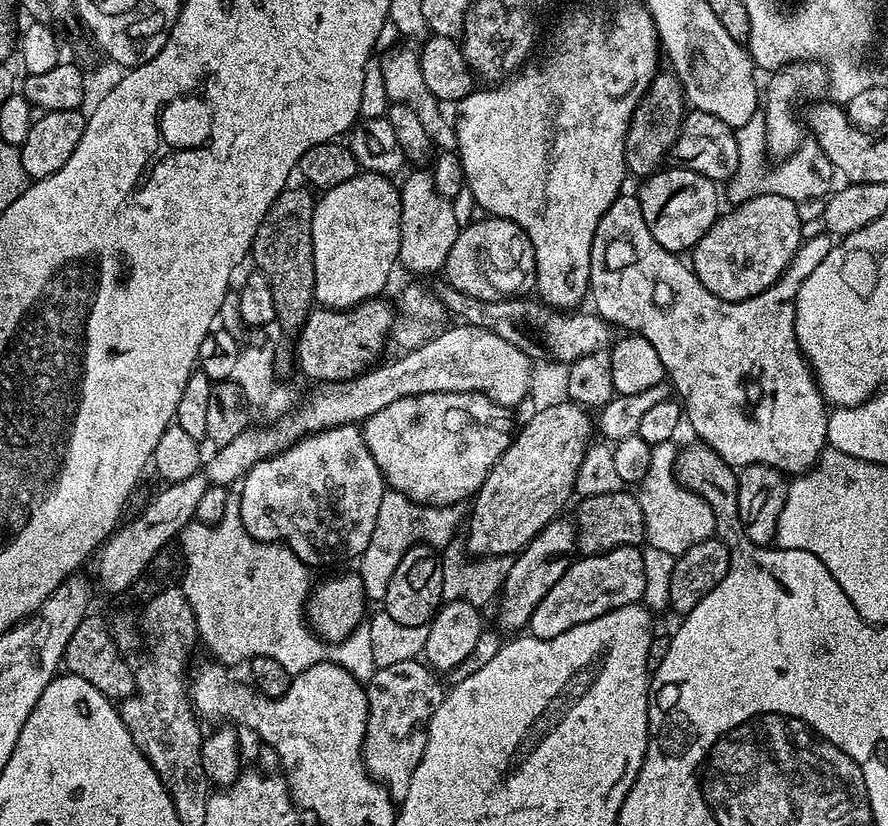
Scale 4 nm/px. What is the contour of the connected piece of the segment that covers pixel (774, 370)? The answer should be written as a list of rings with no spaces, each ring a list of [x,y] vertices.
[[[635,195],[617,196],[606,214],[602,214],[598,230],[594,230],[588,279],[591,307],[608,324],[646,338],[646,342],[654,346],[675,395],[682,401],[687,423],[689,420],[700,435],[697,437],[733,469],[765,464],[785,474],[803,474],[815,464],[828,443],[829,409],[796,340],[798,290],[802,290],[802,282],[814,274],[818,262],[826,258],[834,243],[833,237],[819,235],[809,235],[801,243],[783,275],[771,288],[748,300],[724,301],[706,290],[677,253],[667,252],[654,242],[654,234],[650,234],[650,226],[646,226],[646,218],[642,218],[642,206]]]

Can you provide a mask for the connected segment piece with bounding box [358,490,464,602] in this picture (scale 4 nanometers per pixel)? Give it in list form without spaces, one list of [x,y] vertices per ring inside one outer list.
[[[385,491],[382,506],[378,506],[378,522],[374,522],[374,534],[366,550],[358,557],[358,573],[369,601],[382,602],[386,598],[386,586],[390,586],[390,577],[398,570],[398,562],[406,550],[417,546],[431,546],[443,550],[457,539],[456,527],[461,527],[464,513],[458,506],[437,506],[434,504],[415,504],[400,492]]]

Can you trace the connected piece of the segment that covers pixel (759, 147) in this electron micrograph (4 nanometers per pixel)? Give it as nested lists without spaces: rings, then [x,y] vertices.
[[[763,115],[752,116],[750,122],[746,122],[746,126],[735,129],[735,134],[738,142],[738,166],[736,173],[731,176],[726,184],[728,196],[732,202],[745,201],[763,192],[782,195],[784,198],[797,202],[816,199],[819,201],[829,195],[830,189],[833,187],[834,169],[815,139],[801,139],[799,148],[795,152],[781,159],[776,164],[778,165],[777,168],[772,168],[768,173],[764,173],[766,149]]]

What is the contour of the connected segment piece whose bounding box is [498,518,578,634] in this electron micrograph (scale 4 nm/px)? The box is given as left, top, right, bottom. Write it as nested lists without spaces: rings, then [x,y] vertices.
[[[564,518],[553,520],[526,547],[520,549],[512,561],[503,589],[498,596],[500,624],[506,631],[512,632],[508,634],[516,634],[527,629],[538,602],[542,602],[542,598],[550,594],[550,586],[554,586],[554,582],[558,582],[562,574],[566,574],[577,552],[576,529],[569,521],[567,524]]]

